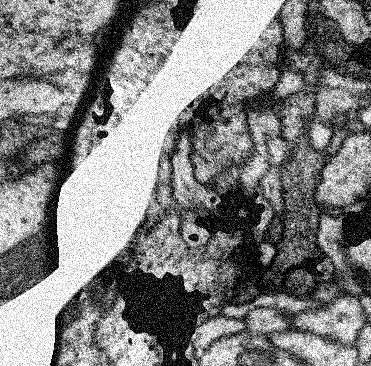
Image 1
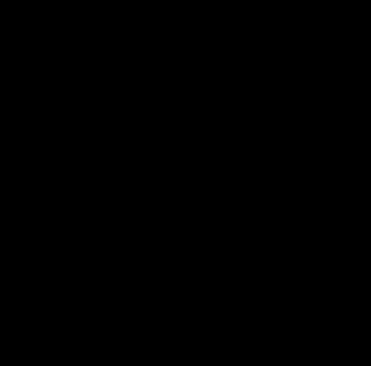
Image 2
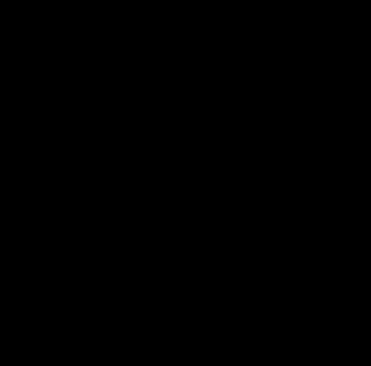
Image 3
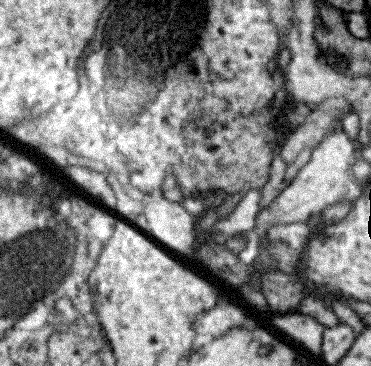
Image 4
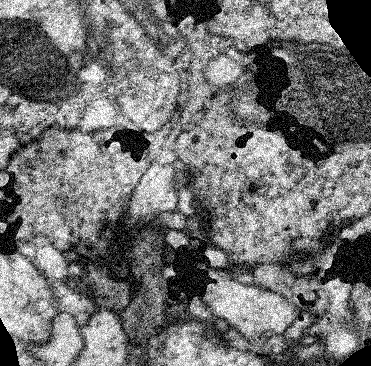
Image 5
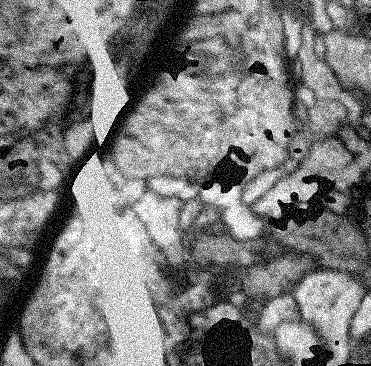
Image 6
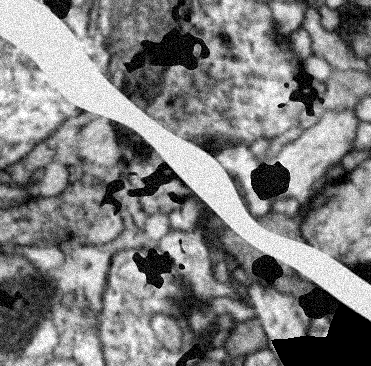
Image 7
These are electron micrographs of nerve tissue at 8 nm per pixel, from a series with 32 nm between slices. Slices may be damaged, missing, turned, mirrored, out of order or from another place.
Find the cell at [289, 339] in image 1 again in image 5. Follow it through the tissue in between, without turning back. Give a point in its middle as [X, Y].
[60, 350]

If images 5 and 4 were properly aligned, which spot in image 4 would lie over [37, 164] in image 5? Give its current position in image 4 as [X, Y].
[120, 302]

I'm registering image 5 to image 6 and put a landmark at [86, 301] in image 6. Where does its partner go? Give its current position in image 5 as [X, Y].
[70, 191]

